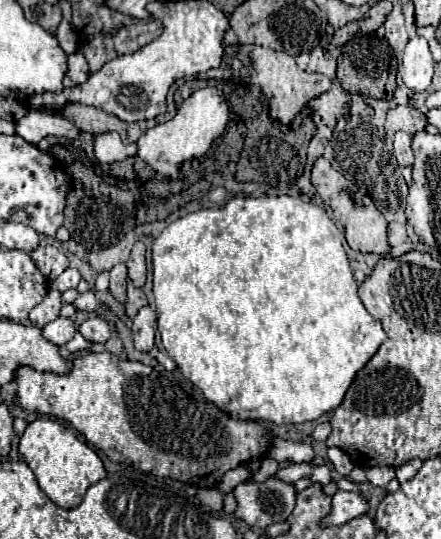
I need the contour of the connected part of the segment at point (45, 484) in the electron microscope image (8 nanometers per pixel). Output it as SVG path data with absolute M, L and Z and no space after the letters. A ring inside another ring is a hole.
M38 418L30 422L20 438L20 454L34 472L38 486L54 504L62 508L76 508L82 502L86 490L98 480L106 478L106 470L98 454L76 438L76 432L70 424L60 420Z

